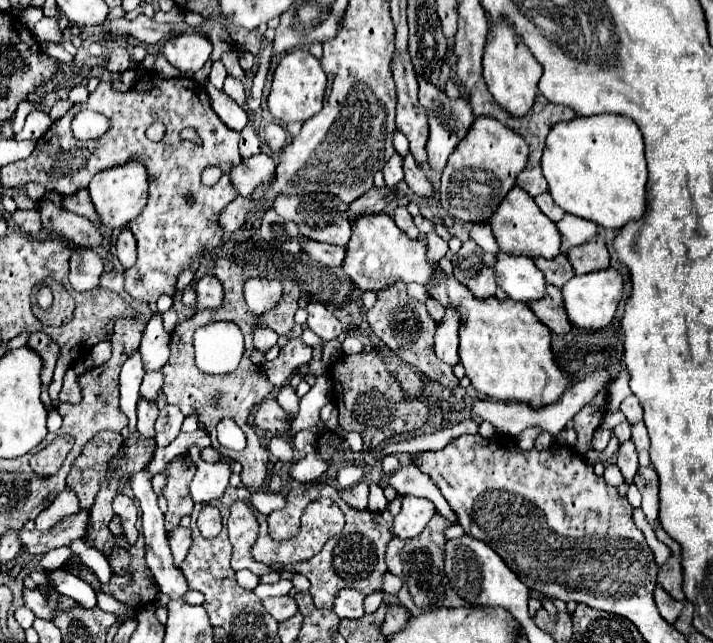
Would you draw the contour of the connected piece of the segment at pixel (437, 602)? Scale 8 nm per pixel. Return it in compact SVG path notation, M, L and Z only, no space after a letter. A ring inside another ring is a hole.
M438 513L432 517L432 521L428 521L428 525L424 527L424 531L420 533L420 537L412 539L412 541L390 541L388 543L388 551L386 551L386 565L388 571L398 575L402 579L402 589L398 593L398 601L400 605L404 605L412 615L420 615L424 611L436 609L436 607L464 607L468 605L464 599L460 599L446 581L446 575L442 573L444 567L444 529L450 527L450 523L446 519L442 519Z

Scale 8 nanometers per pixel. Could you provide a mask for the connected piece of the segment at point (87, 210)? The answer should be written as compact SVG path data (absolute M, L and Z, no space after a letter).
M80 189L80 191L76 191L74 195L64 197L62 207L68 209L68 211L72 211L72 213L76 213L76 215L88 217L92 223L98 223L98 221L100 221L100 219L98 219L98 213L94 211L94 205L90 203L90 195L88 195L86 189Z

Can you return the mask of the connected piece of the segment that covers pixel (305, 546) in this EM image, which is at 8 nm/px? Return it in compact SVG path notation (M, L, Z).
M326 497L314 499L314 501L308 505L301 517L301 527L298 537L294 537L294 539L290 539L290 541L282 541L282 543L272 541L270 535L268 535L266 515L256 513L256 519L258 519L260 529L258 529L258 539L254 541L254 547L252 547L252 555L254 555L256 559L260 559L260 561L274 561L274 563L296 563L296 561L300 563L300 561L308 561L310 557L314 557L314 555L324 547L324 543L326 543L332 535L340 533L342 527L344 527L344 515L342 515L342 511L338 509L336 503L332 503L332 501L326 499Z

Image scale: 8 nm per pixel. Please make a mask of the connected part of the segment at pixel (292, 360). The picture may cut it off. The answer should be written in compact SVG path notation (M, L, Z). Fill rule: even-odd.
M290 339L286 347L280 349L280 355L264 365L264 371L268 381L274 383L274 387L282 387L290 381L294 369L310 359L312 359L312 347L308 347L302 339Z

